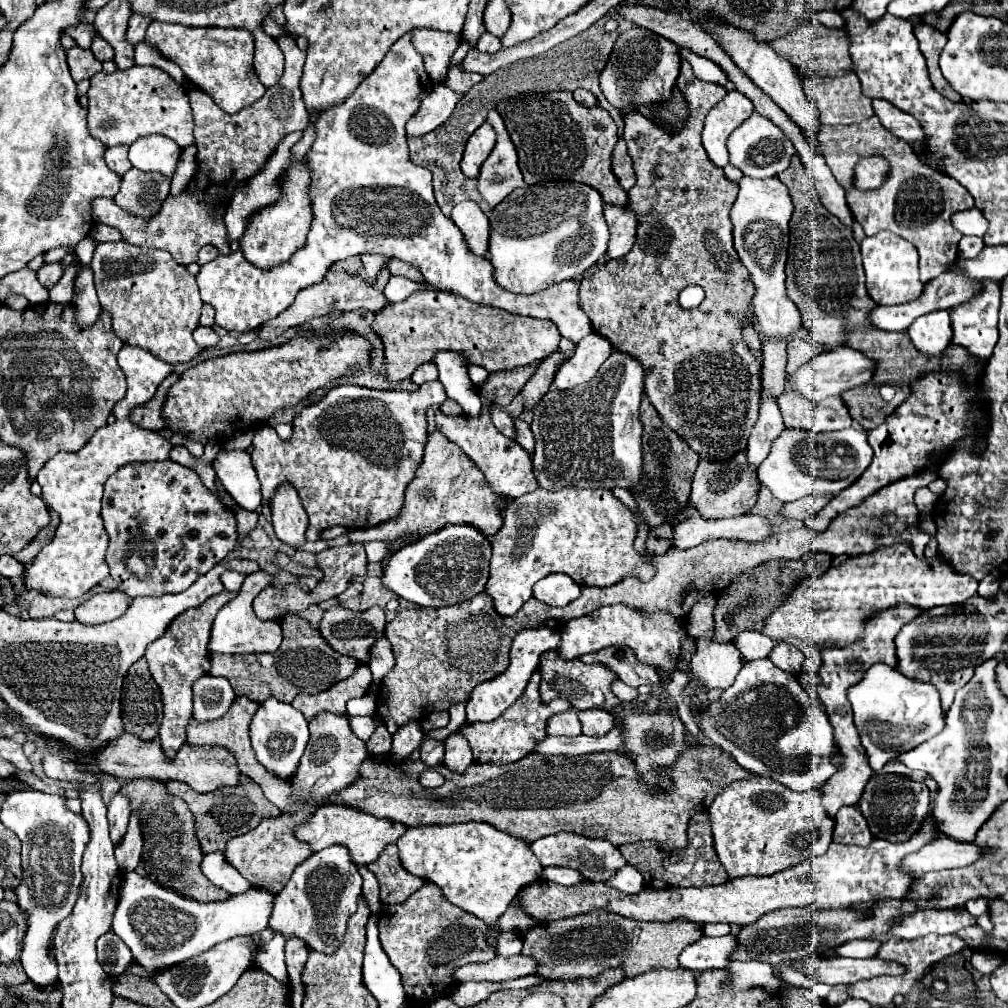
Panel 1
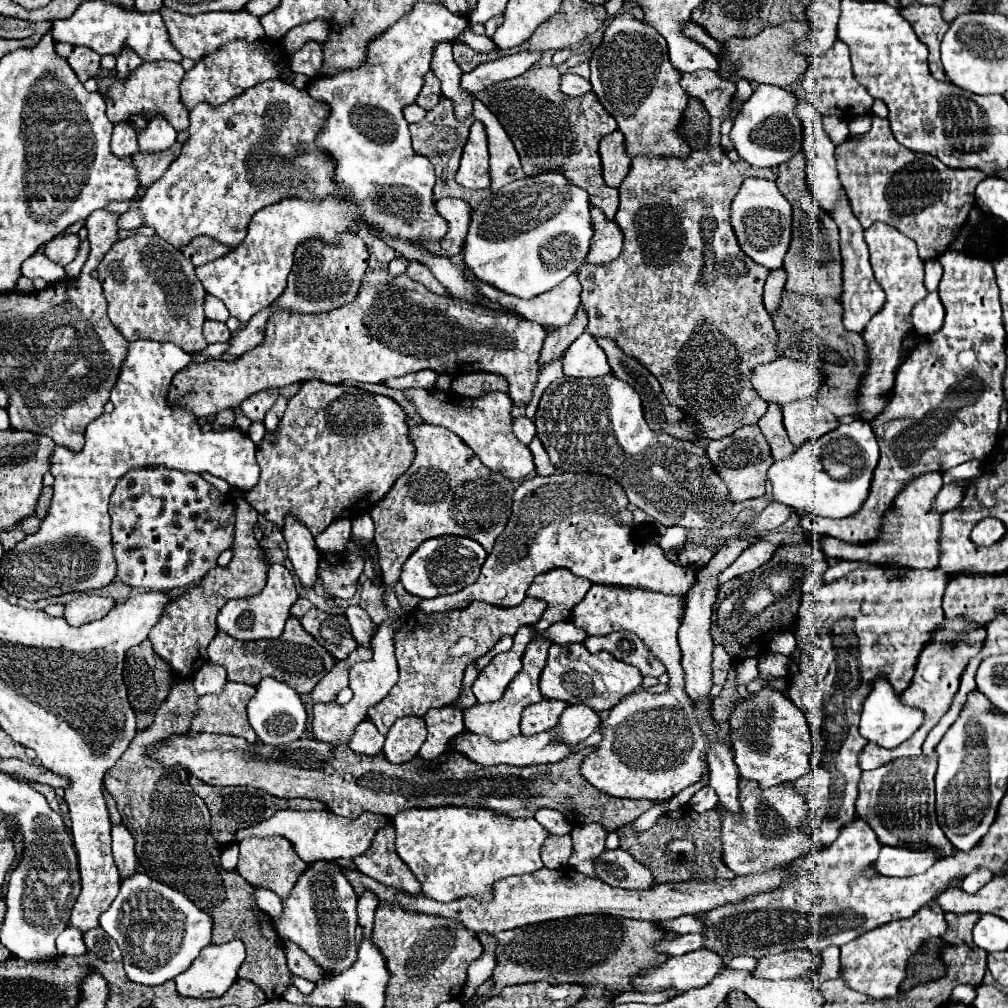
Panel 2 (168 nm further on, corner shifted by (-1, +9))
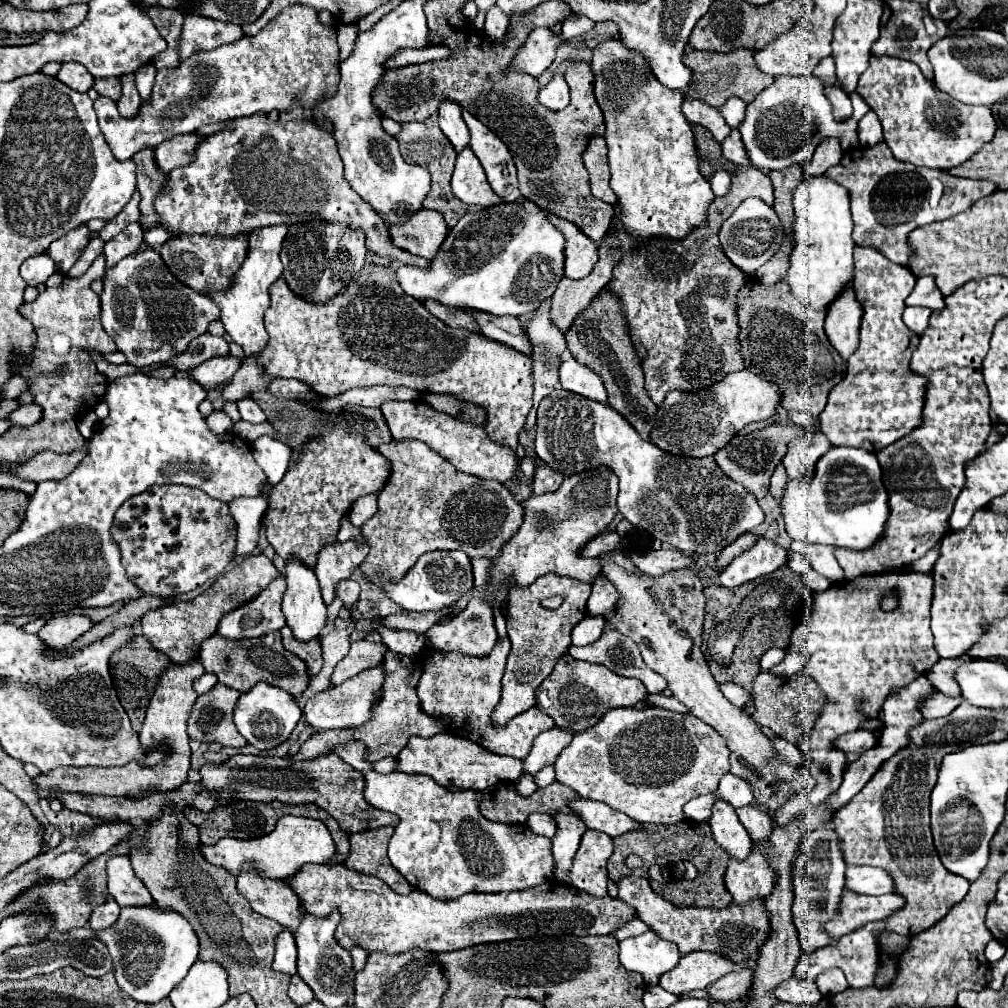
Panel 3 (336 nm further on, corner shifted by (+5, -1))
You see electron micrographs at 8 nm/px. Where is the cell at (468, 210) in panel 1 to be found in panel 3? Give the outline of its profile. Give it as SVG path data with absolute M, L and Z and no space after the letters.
M420 209L408 223L392 225L390 237L394 239L396 247L430 261L448 237L448 225L440 211Z

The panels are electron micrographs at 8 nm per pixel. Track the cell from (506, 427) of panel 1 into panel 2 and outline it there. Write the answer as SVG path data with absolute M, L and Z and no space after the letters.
M518 417L514 419L514 433L524 445L530 445L530 441L536 437L536 427L528 417Z

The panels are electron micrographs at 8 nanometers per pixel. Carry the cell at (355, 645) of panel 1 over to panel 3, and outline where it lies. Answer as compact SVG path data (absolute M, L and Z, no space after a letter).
M282 627L282 643L288 651L292 651L294 655L298 655L300 659L304 659L308 663L308 673L316 675L322 669L322 647L320 647L320 637L310 639L310 641L298 641L292 635L290 627Z

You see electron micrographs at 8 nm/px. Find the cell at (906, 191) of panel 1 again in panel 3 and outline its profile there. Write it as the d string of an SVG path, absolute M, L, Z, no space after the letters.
M880 141L874 147L856 149L848 155L844 153L842 161L830 167L826 173L850 193L850 209L854 219L852 239L858 245L878 247L892 263L898 265L906 265L914 255L914 249L908 243L910 231L938 219L954 217L970 209L974 201L996 191L996 183L972 181L954 177L946 171L896 161L886 141Z

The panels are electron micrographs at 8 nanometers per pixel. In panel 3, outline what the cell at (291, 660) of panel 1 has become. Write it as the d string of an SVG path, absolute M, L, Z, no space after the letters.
M272 631L268 635L256 637L256 639L246 639L246 641L230 641L216 633L202 643L200 663L204 665L204 669L208 673L214 673L222 685L232 687L240 693L250 691L260 681L266 681L274 687L286 689L292 697L298 697L306 691L308 681L310 681L306 663L300 657L296 657L294 653L284 649L280 631Z

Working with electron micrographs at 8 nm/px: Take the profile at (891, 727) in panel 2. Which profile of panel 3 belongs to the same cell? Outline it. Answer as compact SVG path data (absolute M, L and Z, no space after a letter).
M856 729L854 733L846 733L836 741L836 747L842 749L846 755L860 755L866 749L872 749L878 745L878 735L872 729Z

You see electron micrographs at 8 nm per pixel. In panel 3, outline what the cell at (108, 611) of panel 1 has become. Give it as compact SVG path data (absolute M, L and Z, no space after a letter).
M62 615L62 617L50 617L46 625L40 629L40 639L48 643L52 649L64 649L78 637L82 637L86 631L92 629L92 619L86 615Z

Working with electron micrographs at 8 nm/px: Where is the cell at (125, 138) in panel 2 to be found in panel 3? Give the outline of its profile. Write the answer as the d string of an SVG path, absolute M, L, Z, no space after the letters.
M288 7L282 11L278 19L272 21L270 27L264 27L256 37L244 37L232 45L220 45L212 51L196 53L188 61L180 61L176 69L160 69L156 75L156 87L152 89L152 99L148 107L140 107L140 115L136 119L124 119L116 111L116 103L108 97L98 97L94 101L94 109L98 113L100 129L112 149L112 155L118 161L128 161L140 147L156 147L166 139L176 135L194 133L202 125L228 121L242 115L254 115L258 111L270 113L274 109L284 111L290 107L292 99L298 97L304 109L310 109L320 97L332 95L338 83L338 43L332 27L324 27L318 23L318 13L308 7Z

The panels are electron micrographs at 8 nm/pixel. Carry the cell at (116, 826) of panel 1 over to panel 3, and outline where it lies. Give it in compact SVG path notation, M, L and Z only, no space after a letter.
M112 855L106 861L106 873L108 873L108 893L116 899L120 907L154 903L144 883L132 871L130 859L126 855Z

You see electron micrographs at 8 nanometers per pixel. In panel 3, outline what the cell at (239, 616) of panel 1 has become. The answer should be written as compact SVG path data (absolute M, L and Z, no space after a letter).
M284 577L274 579L256 599L226 613L218 623L218 633L226 639L254 639L286 625L280 599L284 597Z

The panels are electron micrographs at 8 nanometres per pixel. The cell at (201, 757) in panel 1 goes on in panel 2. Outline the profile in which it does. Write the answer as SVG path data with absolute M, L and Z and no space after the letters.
M174 735L168 741L154 745L154 757L164 765L182 765L194 777L202 779L208 785L242 785L264 789L274 797L294 799L318 799L328 805L328 809L340 817L360 817L364 811L384 815L392 819L398 811L412 807L486 807L508 817L534 817L542 807L556 809L564 819L578 827L584 823L600 823L608 831L632 823L654 803L640 799L616 799L592 787L580 773L578 765L582 757L590 751L578 751L558 763L532 765L532 767L512 767L512 765L494 765L480 767L460 753L442 753L434 761L424 761L414 757L408 763L392 765L384 755L374 759L358 755L348 747L334 749L310 735L292 741L290 745L262 745L260 741L248 743L244 737L234 735Z

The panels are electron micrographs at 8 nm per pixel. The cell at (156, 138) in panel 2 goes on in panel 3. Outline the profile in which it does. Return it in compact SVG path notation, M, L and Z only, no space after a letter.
M144 65L134 73L134 77L136 77L136 89L142 97L142 103L148 103L150 95L152 95L152 87L154 87L156 67L154 65Z

